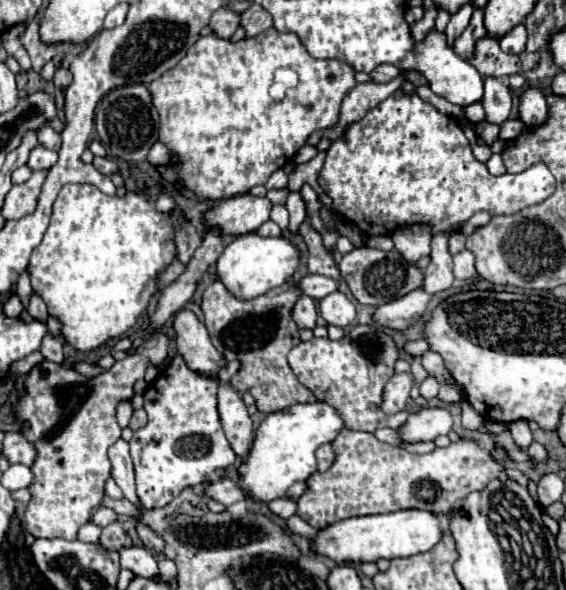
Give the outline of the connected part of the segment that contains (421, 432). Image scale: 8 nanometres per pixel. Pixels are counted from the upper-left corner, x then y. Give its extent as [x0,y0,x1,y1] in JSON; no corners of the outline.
[398,409,452,443]

